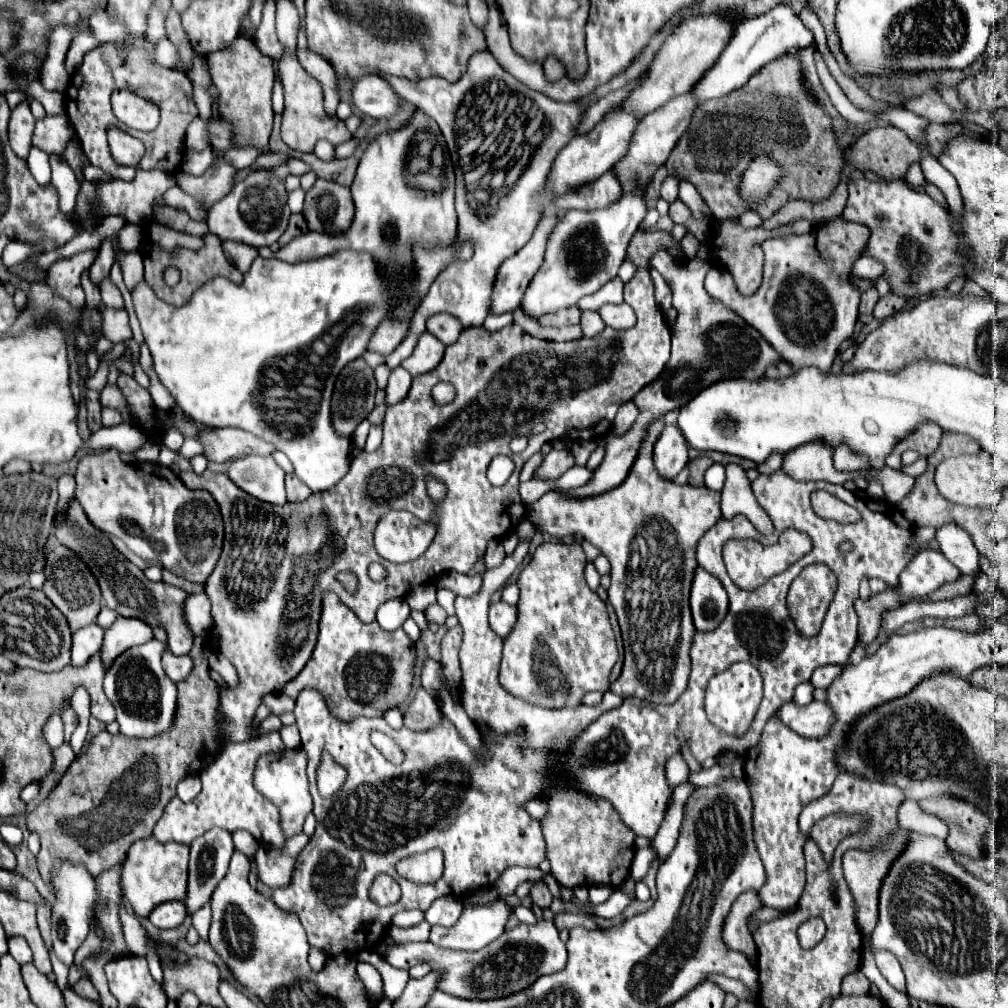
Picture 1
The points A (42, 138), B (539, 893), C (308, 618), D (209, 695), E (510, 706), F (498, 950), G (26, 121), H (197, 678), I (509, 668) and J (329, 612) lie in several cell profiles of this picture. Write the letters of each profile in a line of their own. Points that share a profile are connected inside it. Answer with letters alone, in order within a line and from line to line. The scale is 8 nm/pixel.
A
B
C
D H
E
F
G
I
J

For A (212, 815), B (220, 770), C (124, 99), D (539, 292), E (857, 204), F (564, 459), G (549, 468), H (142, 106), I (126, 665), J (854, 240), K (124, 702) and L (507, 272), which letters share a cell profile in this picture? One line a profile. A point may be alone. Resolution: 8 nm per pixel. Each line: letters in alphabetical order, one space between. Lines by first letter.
A B
C H
D
E
F G
I K
J
L

